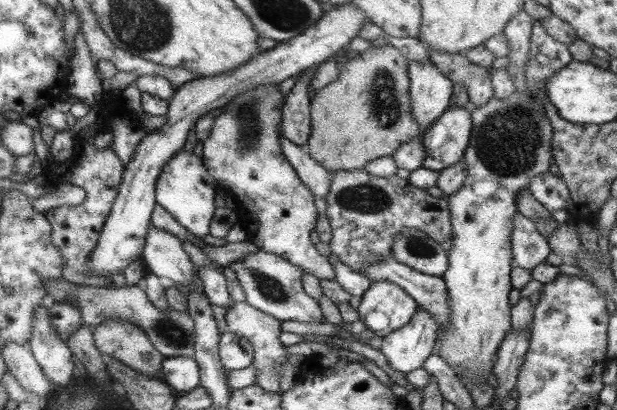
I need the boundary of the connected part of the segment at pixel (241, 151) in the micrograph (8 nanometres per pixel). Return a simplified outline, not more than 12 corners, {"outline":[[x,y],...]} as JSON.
{"outline":[[277,84],[231,98],[201,161],[253,245],[333,281],[279,148]]}

